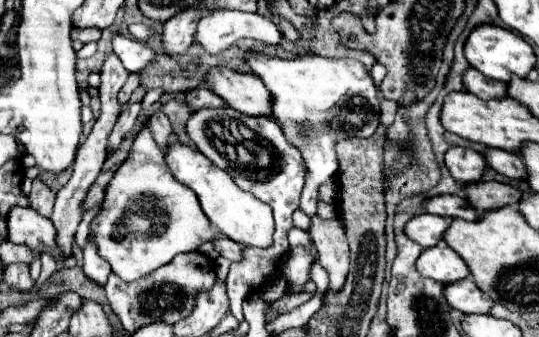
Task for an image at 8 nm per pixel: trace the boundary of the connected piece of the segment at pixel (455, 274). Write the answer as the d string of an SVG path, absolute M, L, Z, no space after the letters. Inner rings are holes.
M444 242L436 244L434 248L424 248L416 260L416 270L422 276L442 284L462 280L470 274L466 262L456 252L452 252L452 248L448 248Z

